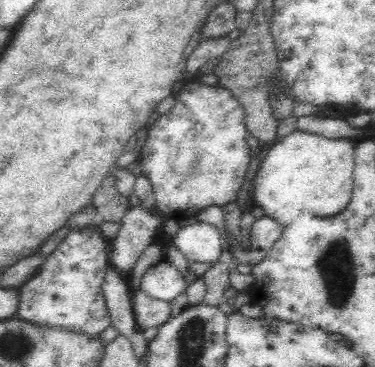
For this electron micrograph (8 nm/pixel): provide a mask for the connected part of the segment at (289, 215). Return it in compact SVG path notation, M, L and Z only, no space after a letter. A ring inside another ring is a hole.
M295 129L276 142L265 157L253 179L253 193L250 194L253 205L261 206L265 214L276 219L281 227L288 226L300 213L310 211L321 217L334 216L346 208L353 193L354 153L358 140L352 138L327 139L314 132Z

